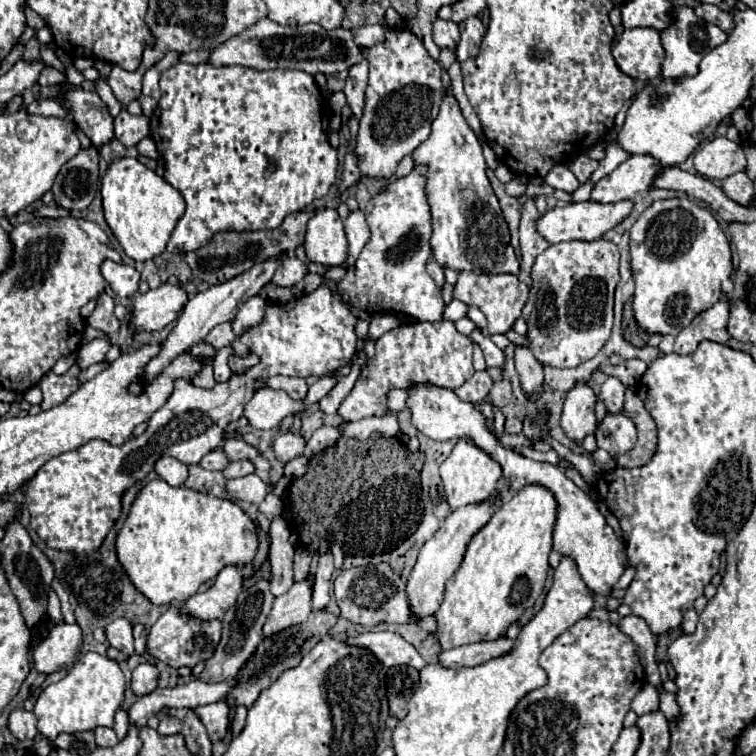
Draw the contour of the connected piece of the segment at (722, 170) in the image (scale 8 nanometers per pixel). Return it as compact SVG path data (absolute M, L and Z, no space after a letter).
M716 137L694 153L694 167L702 177L724 179L746 169L742 147L728 137Z

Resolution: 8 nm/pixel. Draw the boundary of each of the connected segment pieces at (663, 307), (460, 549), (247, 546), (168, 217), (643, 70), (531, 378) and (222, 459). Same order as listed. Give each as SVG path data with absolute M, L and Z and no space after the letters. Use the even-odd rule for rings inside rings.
M690 199L654 201L630 229L630 269L634 275L634 319L640 329L678 335L692 319L722 296L722 281L732 274L728 239L716 217Z
M502 493L492 495L492 499L486 499L484 503L472 503L472 505L464 505L458 507L456 511L452 511L444 525L434 533L434 537L430 541L424 543L418 561L408 577L408 585L406 585L406 593L410 599L410 609L414 617L426 617L426 615L434 615L444 599L444 587L448 583L448 579L452 579L452 575L458 571L462 559L464 559L464 551L468 547L468 543L472 541L472 535L476 535L476 531L480 531L490 517L496 513L496 509L502 505Z
M154 479L138 493L130 515L118 533L116 551L136 589L154 605L184 603L198 591L204 581L214 579L224 567L244 567L254 561L258 551L258 525L240 505L228 499L220 499L188 487L172 487L164 479Z
M116 159L102 179L102 201L106 223L120 241L124 253L134 261L148 261L166 249L172 229L184 215L186 203L180 191L158 177L138 159Z
M652 27L624 29L612 45L612 55L618 67L636 81L652 81L660 75L664 47L660 33Z
M524 345L516 347L514 363L516 363L516 371L518 371L520 381L522 381L522 389L528 391L528 393L540 391L542 383L544 383L542 365L534 359L534 355L530 353L528 347L524 347Z
M214 449L214 451L210 451L208 455L204 455L204 457L200 459L200 467L202 467L202 469L208 469L208 471L224 469L228 463L230 463L230 461L226 459L226 455L224 455L222 449Z

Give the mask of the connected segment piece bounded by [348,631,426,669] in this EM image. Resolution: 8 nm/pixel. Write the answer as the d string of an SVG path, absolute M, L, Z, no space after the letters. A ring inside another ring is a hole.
M370 631L370 633L362 633L358 637L348 639L348 643L366 647L368 651L372 651L378 657L378 661L384 667L410 665L414 669L422 669L426 665L426 661L420 657L416 647L412 643L408 643L404 637L400 637L398 633Z

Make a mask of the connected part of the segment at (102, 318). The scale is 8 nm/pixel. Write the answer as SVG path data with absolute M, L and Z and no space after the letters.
M100 293L100 295L98 295L98 299L96 299L96 309L94 309L94 313L88 317L88 325L92 325L94 329L104 331L106 335L118 331L120 321L118 321L116 315L114 315L114 301L112 301L112 297L110 297L108 293Z

